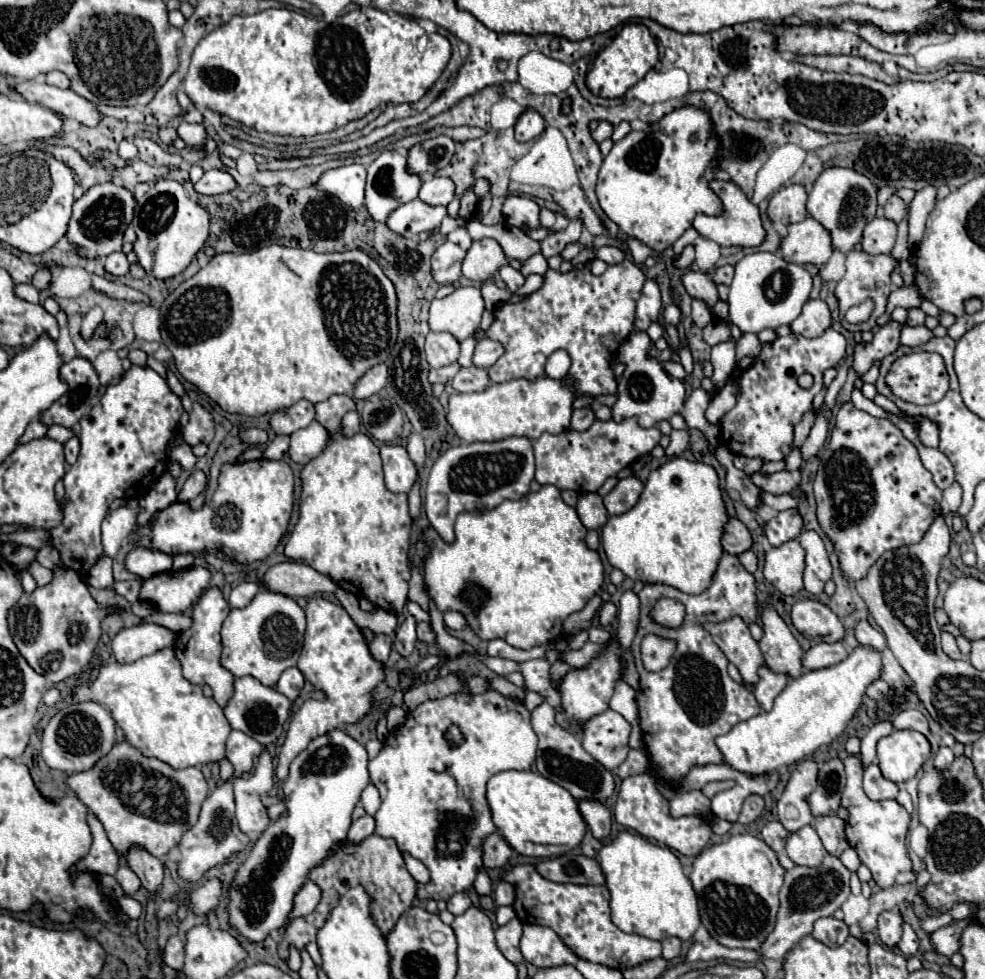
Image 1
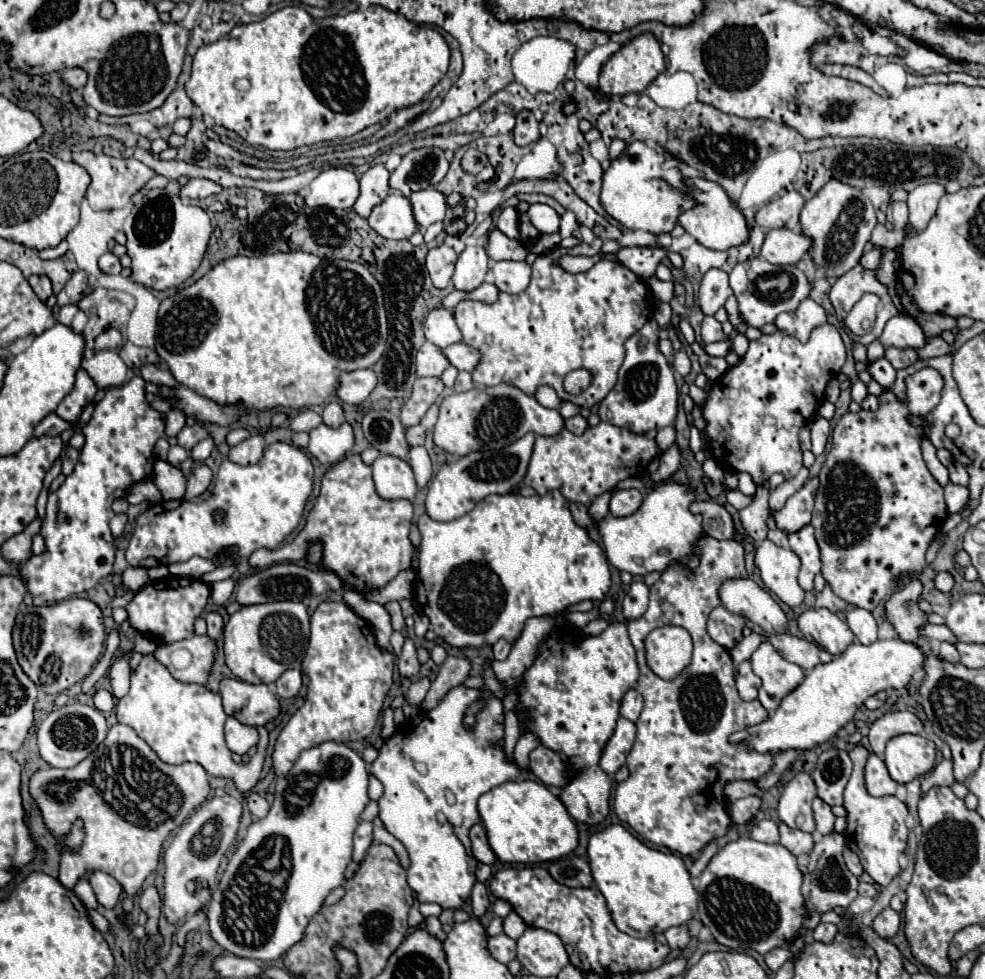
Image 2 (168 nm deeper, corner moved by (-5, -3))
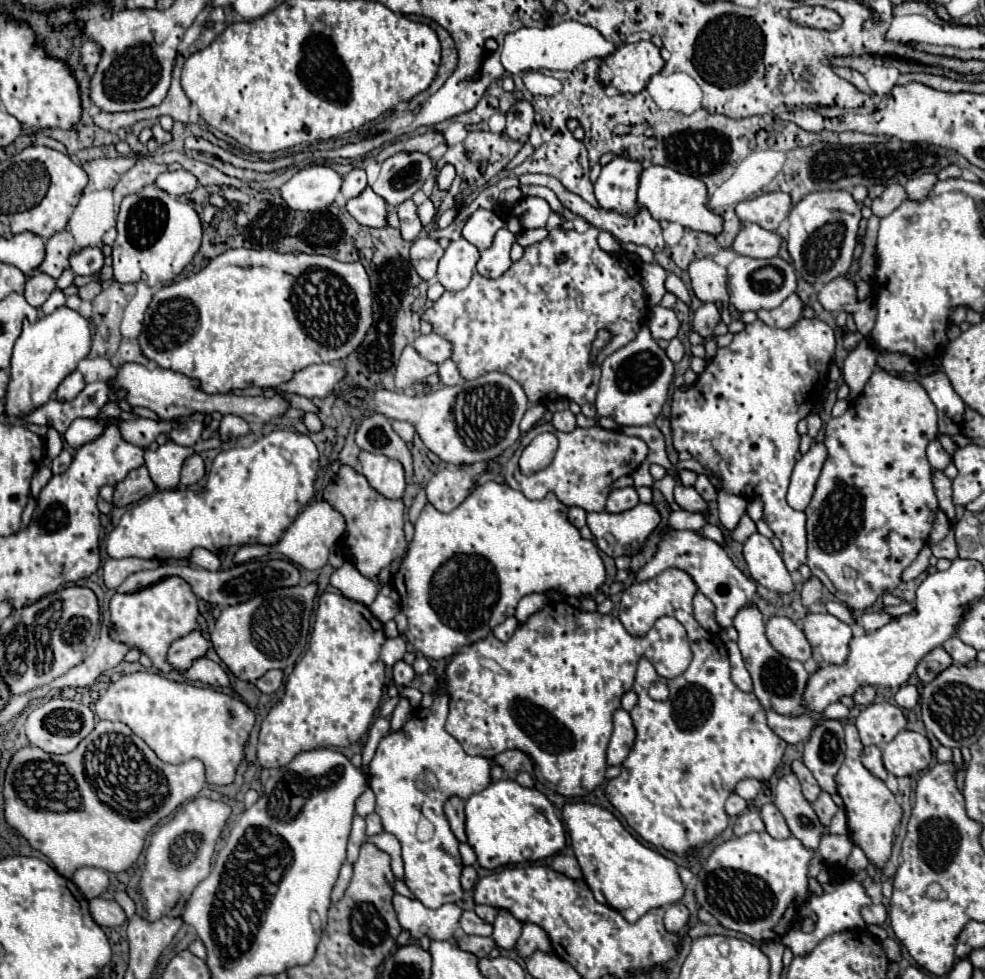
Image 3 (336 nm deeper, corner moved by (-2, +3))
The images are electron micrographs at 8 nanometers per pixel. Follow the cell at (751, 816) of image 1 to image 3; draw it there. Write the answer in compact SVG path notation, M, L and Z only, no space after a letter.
M732 792L732 794L728 796L728 800L726 800L726 814L728 814L728 816L738 816L738 814L742 814L742 812L746 812L746 810L748 810L746 800L740 798L736 792Z

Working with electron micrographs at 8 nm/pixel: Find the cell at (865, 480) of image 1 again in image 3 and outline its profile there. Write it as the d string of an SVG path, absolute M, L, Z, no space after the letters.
M876 370L872 374L872 378L868 380L866 388L862 390L862 394L856 400L850 402L850 408L842 416L832 418L826 424L824 444L826 444L826 450L828 450L828 458L822 466L822 472L820 472L820 478L818 478L818 484L816 484L816 492L814 492L814 496L812 496L812 500L806 508L806 516L808 516L808 524L806 524L806 530L808 530L808 562L806 564L810 566L812 574L816 578L820 578L822 584L840 602L844 602L852 610L866 610L876 602L878 596L882 596L884 592L892 592L902 582L902 572L918 558L922 546L928 542L928 534L932 530L932 524L934 524L934 518L936 518L936 512L938 512L938 498L936 498L934 488L932 488L932 478L930 478L932 468L926 460L926 446L936 436L938 436L938 424L936 424L934 402L930 402L930 396L922 388L922 384L916 382L916 380L908 382L908 380L902 380L898 376L890 376L884 370Z

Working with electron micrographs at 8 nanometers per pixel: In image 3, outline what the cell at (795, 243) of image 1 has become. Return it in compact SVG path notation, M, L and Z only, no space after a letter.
M744 224L736 236L732 250L750 258L774 258L782 246L782 236L772 230L762 230L758 224Z

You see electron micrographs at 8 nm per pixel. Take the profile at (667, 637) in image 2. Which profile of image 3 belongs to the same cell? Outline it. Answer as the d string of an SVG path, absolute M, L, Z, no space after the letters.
M552 602L548 604L544 610L540 610L538 614L530 616L528 622L520 624L514 632L514 636L508 640L508 642L500 642L496 640L492 634L482 640L482 642L474 642L470 646L466 646L460 654L454 656L454 660L448 664L446 668L446 692L450 694L450 714L448 714L448 722L446 722L446 730L462 744L462 748L476 756L476 754L482 754L486 758L492 758L508 748L520 748L524 752L530 754L530 758L534 760L534 774L536 778L546 784L546 788L566 796L566 798L584 798L588 796L592 790L596 790L602 782L604 782L604 772L606 772L606 748L608 748L608 740L610 740L610 734L612 734L612 714L620 708L620 696L630 690L632 682L634 682L634 674L636 674L636 662L640 656L646 656L646 658L652 658L652 666L656 668L656 672L660 672L660 676L664 678L676 678L680 676L688 666L690 666L690 660L692 660L692 652L690 652L690 644L688 644L688 638L686 638L686 630L684 626L676 620L676 618L668 618L668 616L662 616L658 618L658 622L652 626L652 630L644 636L644 638L634 638L630 636L622 622L618 618L614 618L612 614L598 614L598 612L582 612L578 608L572 608L570 604L566 602Z

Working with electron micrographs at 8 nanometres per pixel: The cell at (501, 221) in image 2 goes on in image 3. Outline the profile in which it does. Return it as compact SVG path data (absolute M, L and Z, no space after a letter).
M508 228L498 230L494 236L494 244L488 250L480 252L476 272L486 278L500 278L512 266L510 248L514 242L516 242L516 234L512 234Z

